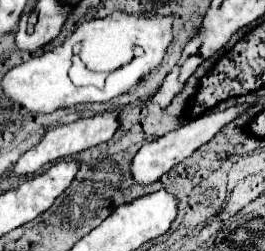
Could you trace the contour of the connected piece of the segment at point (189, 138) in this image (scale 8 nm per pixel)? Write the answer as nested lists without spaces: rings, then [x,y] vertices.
[[[243,103],[243,105],[235,105],[235,107],[229,107],[225,111],[217,111],[217,113],[203,113],[199,115],[197,119],[191,119],[187,123],[183,123],[179,129],[143,145],[139,149],[139,153],[135,155],[133,159],[133,167],[131,167],[131,173],[135,177],[137,183],[141,185],[149,185],[153,181],[157,181],[157,177],[161,177],[163,173],[167,173],[171,167],[175,167],[177,163],[181,163],[183,159],[187,159],[195,149],[203,147],[207,141],[211,141],[225,125],[229,125],[231,121],[235,121],[237,117],[241,117],[243,113],[249,111],[249,103]]]

